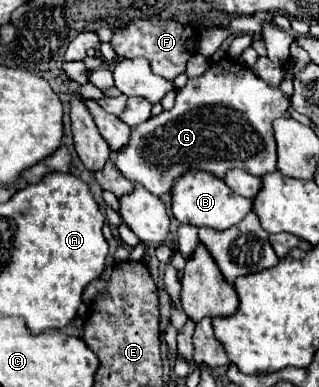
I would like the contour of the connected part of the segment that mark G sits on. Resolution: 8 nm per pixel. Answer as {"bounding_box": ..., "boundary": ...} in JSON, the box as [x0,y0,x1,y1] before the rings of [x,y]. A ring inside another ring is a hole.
{"bounding_box":[115,59,289,195],"boundary":[[[221,59],[209,65],[209,69],[195,79],[189,79],[183,89],[177,89],[175,107],[163,111],[161,115],[131,129],[131,143],[117,153],[115,165],[121,173],[133,181],[141,183],[153,195],[165,195],[171,191],[173,181],[189,169],[205,169],[217,177],[233,167],[245,169],[247,173],[261,177],[277,169],[277,151],[273,139],[271,121],[281,117],[289,107],[289,101],[281,89],[271,89],[261,77],[257,77],[249,67],[235,59]]]}

